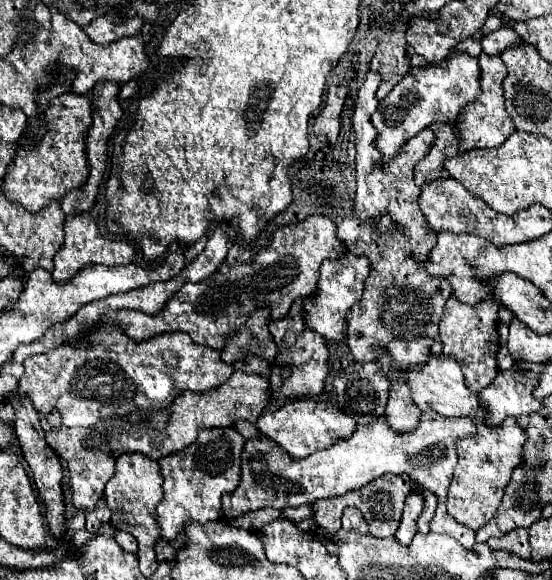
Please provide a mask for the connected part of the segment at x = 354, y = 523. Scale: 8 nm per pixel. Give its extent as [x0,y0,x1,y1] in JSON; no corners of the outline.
[342,507,368,533]

